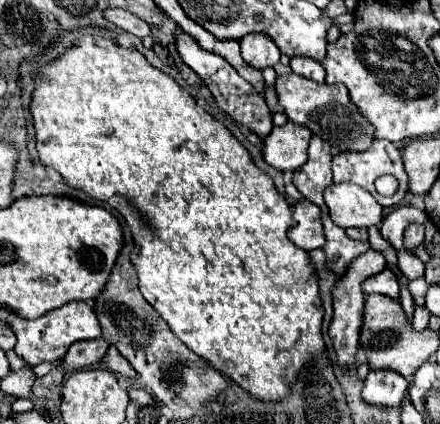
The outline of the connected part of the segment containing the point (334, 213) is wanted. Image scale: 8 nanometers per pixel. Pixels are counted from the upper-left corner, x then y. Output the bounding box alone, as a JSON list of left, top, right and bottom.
[325,183,385,227]

